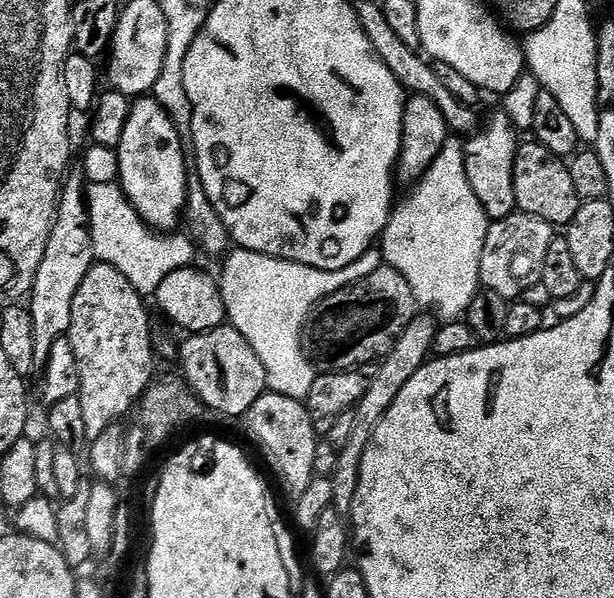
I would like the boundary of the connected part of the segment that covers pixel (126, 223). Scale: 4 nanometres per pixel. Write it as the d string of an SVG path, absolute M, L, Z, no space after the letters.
M89 184L86 189L86 196L88 199L88 222L92 232L90 244L92 244L93 251L100 256L97 258L103 264L122 271L122 275L126 275L126 279L130 279L130 287L134 287L134 291L138 291L141 297L151 298L158 291L158 287L162 287L162 279L166 279L166 275L179 269L187 269L195 262L192 260L196 257L196 249L192 246L191 239L183 237L180 231L172 231L165 235L163 232L151 229L140 218L138 211L134 211L134 207L128 202L128 197L119 184Z

